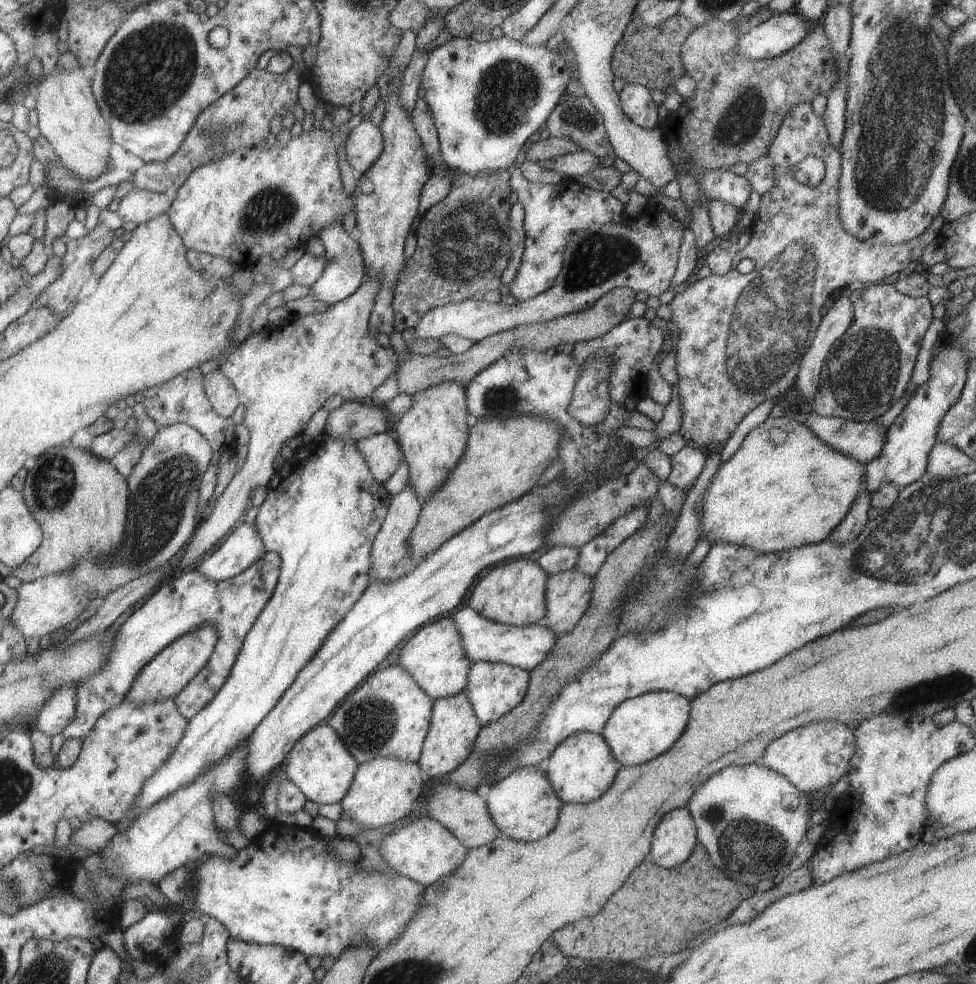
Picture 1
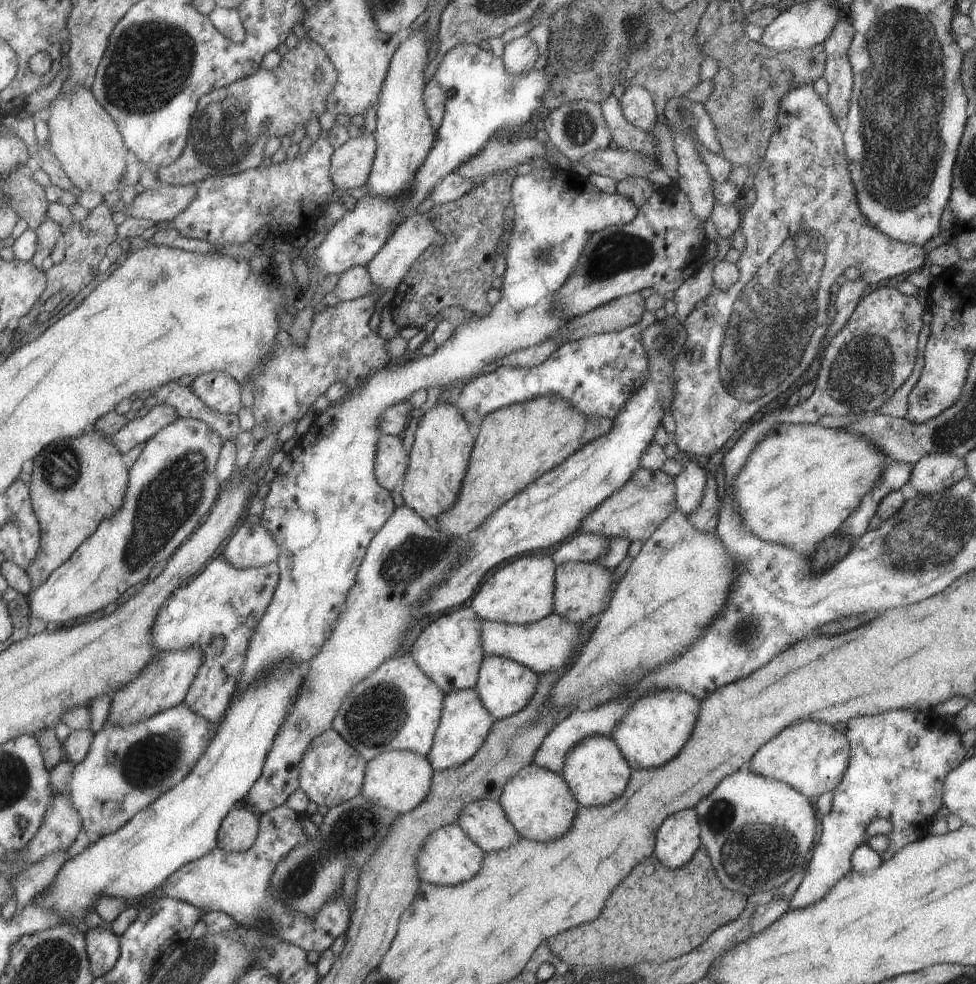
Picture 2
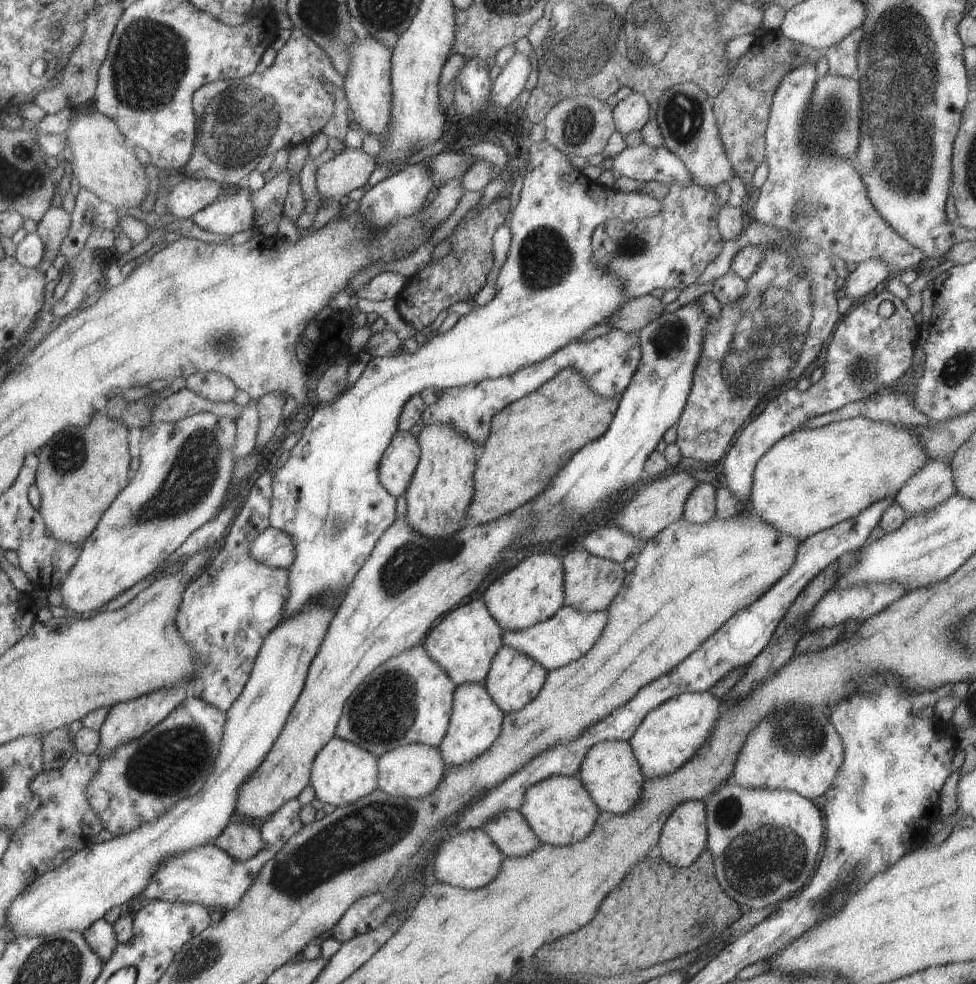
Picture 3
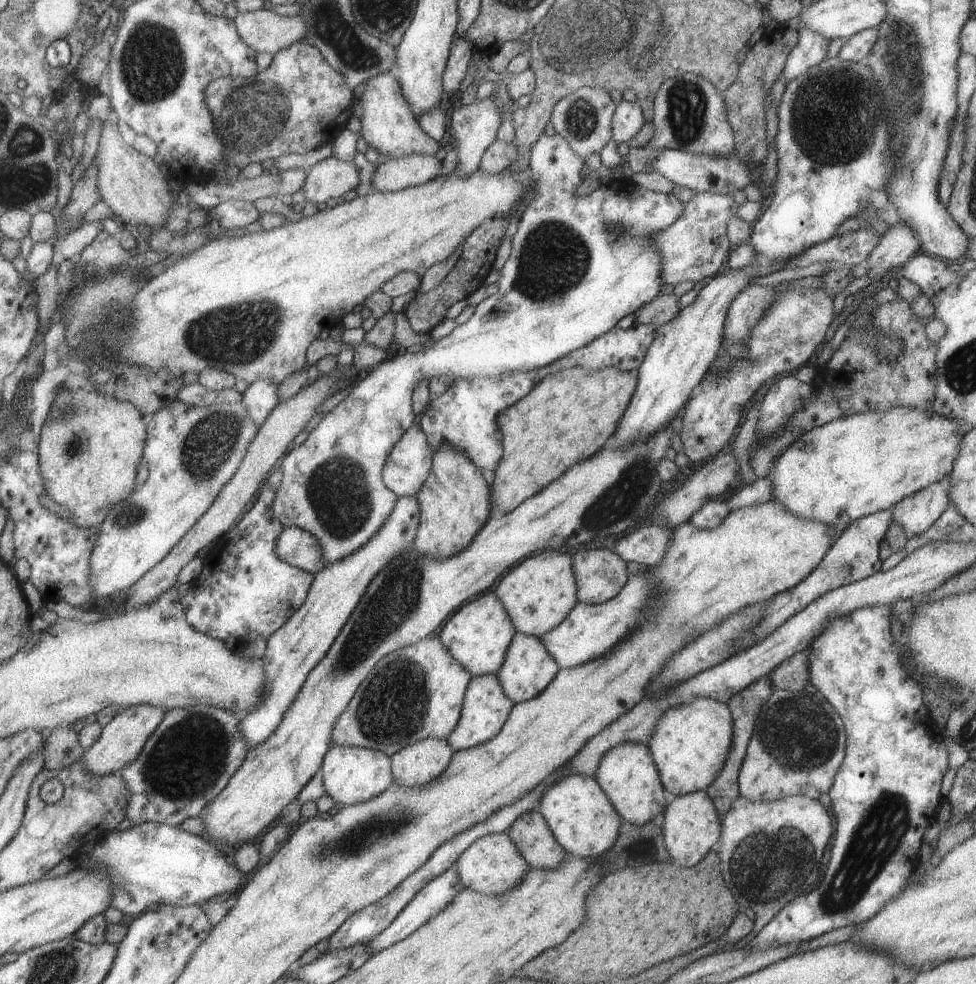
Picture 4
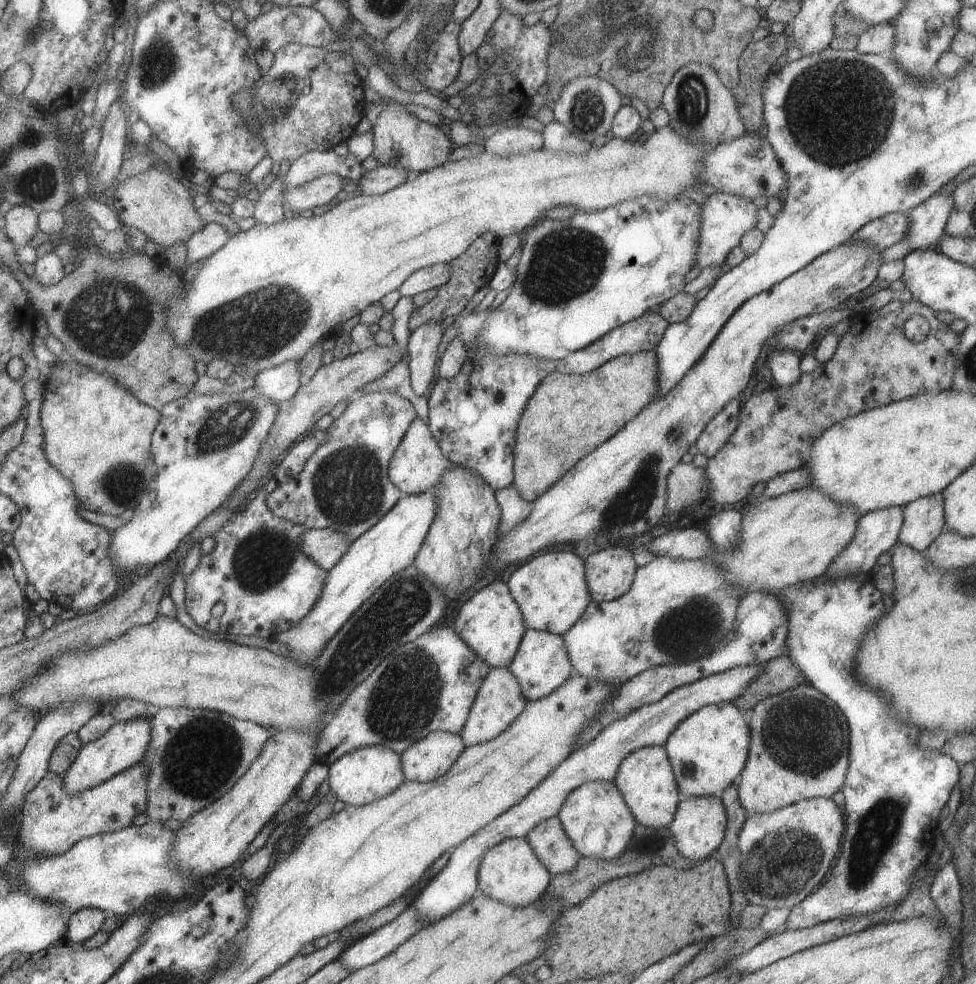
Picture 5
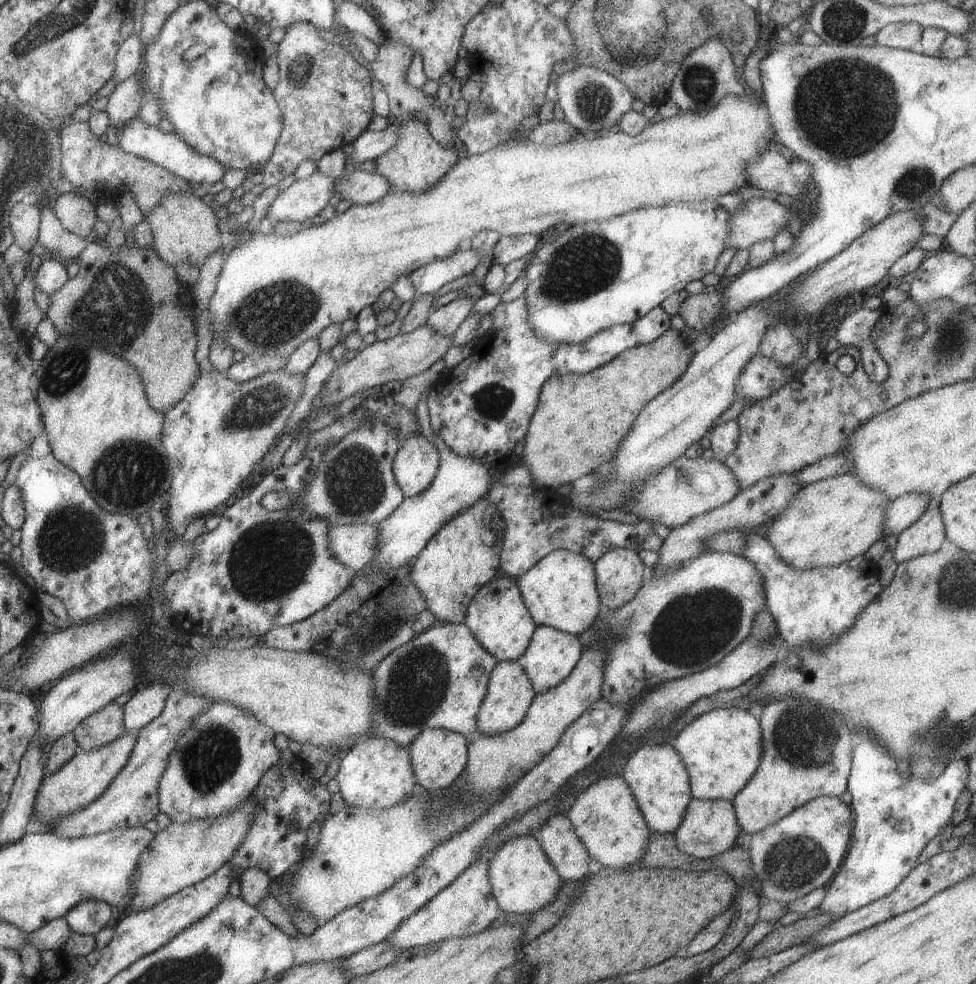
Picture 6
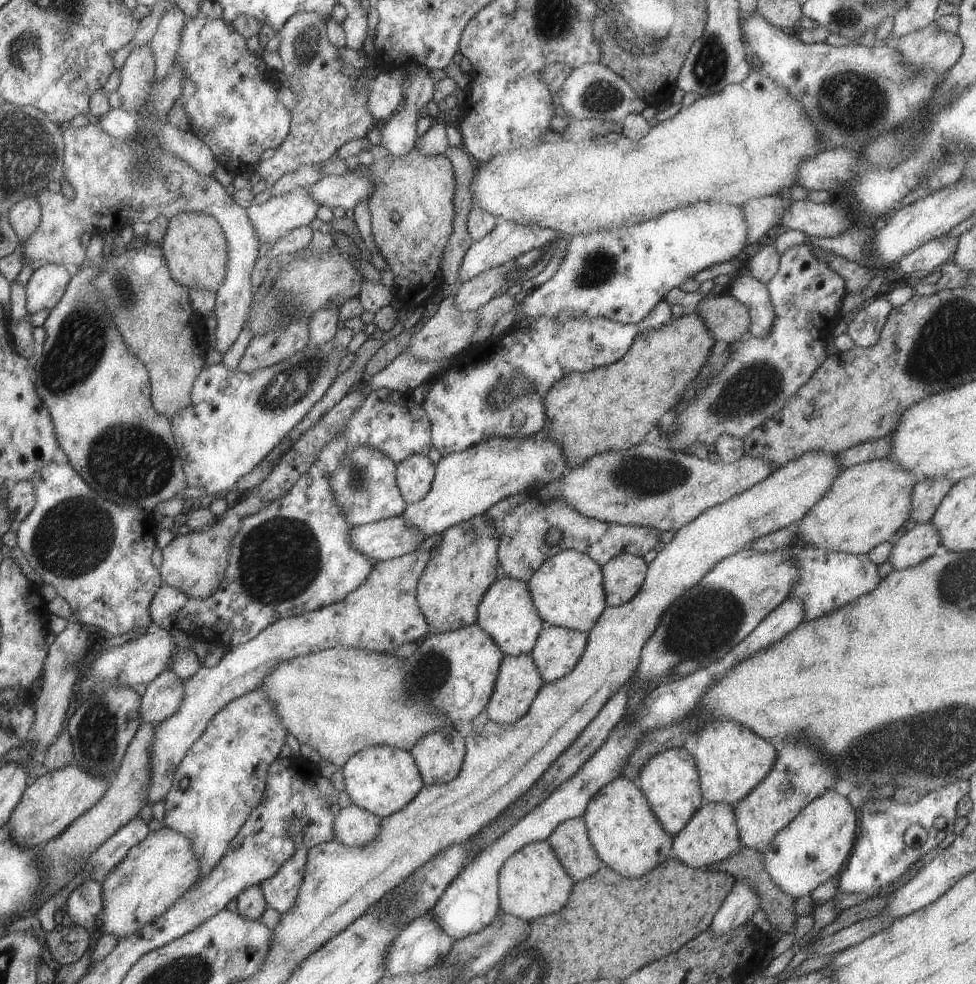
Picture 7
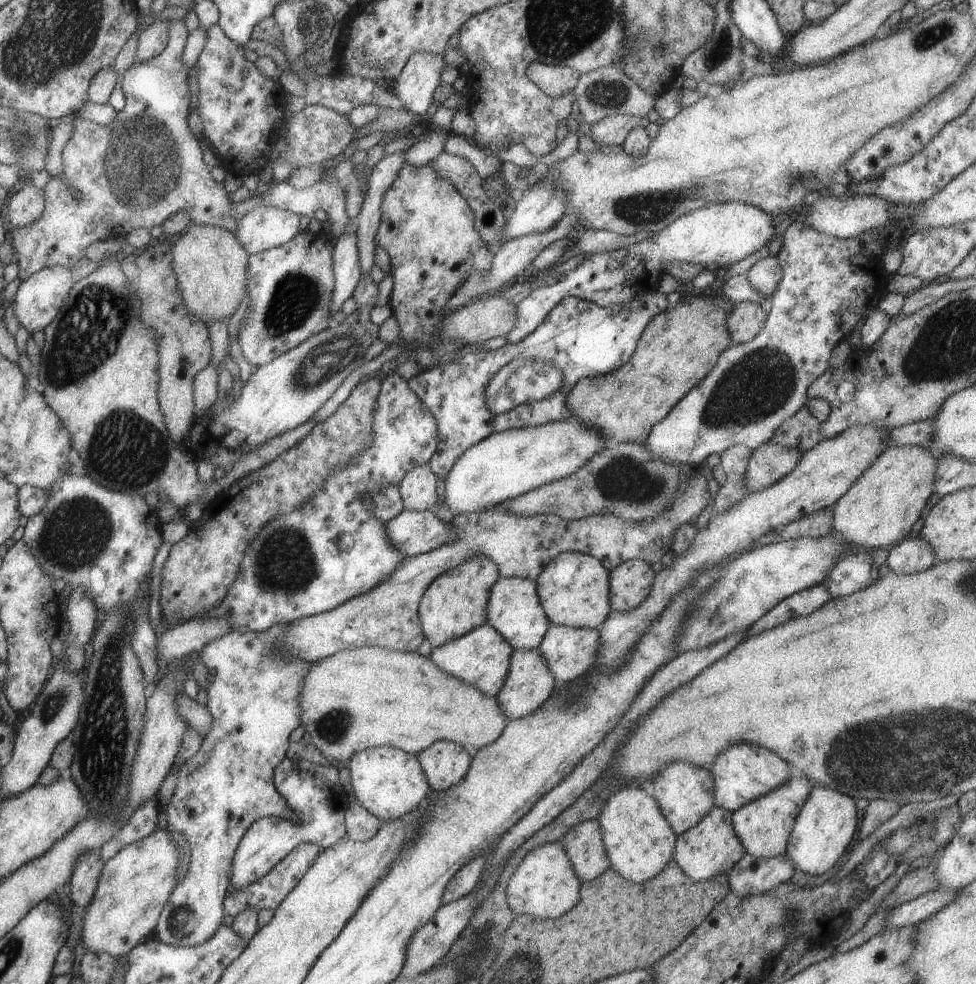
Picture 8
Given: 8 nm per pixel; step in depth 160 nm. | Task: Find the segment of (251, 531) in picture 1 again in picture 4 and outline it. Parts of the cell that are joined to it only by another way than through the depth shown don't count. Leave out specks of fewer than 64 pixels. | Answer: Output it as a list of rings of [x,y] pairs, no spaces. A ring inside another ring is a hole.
[[[284,527],[276,540],[277,556],[314,575],[324,567],[318,538],[299,527]]]

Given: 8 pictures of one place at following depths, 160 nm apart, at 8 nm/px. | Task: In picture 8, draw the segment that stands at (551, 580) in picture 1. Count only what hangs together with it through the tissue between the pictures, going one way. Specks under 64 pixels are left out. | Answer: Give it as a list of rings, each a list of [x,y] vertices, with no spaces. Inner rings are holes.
[[[627,559],[608,571],[608,599],[617,612],[631,611],[649,594],[654,572],[639,559]]]

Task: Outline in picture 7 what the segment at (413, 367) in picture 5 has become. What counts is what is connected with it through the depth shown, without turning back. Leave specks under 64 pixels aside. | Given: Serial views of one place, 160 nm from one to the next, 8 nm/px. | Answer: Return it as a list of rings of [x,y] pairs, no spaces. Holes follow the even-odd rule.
[[[509,260],[507,263],[501,263],[497,267],[477,273],[472,279],[463,281],[459,284],[458,291],[455,294],[455,305],[460,312],[476,312],[479,307],[482,307],[486,302],[489,302],[489,300],[495,297],[495,292],[503,286],[504,282],[508,281],[507,272],[514,269],[516,272],[520,272],[519,268],[515,268],[513,262],[514,260]]]

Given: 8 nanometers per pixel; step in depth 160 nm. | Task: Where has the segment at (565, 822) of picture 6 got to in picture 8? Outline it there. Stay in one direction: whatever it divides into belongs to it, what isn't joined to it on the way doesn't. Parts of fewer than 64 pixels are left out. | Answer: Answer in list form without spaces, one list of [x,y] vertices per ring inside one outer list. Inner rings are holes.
[[[597,819],[572,826],[559,842],[581,882],[593,880],[610,867]]]

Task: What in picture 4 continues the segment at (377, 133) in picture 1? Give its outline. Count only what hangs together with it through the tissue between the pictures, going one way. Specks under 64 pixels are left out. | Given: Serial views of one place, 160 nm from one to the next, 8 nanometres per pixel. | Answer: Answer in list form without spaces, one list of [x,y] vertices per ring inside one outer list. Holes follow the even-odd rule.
[[[332,154],[307,168],[302,184],[304,202],[335,203],[347,190],[354,189],[359,174],[353,163],[342,161]]]

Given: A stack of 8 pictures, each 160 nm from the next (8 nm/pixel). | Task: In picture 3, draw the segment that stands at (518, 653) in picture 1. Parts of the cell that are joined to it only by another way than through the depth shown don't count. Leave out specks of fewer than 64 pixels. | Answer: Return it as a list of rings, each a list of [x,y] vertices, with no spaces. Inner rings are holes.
[[[563,605],[547,620],[526,629],[518,631],[502,630],[501,640],[503,645],[525,653],[549,672],[582,657],[597,642],[607,621],[607,609],[580,611]]]

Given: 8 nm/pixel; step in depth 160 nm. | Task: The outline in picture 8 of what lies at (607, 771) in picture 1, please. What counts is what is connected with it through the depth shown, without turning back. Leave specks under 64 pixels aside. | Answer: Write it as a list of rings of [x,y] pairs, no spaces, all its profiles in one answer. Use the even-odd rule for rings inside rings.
[[[669,763],[665,770],[651,780],[646,789],[655,799],[661,814],[676,835],[683,834],[695,826],[714,806],[714,778],[709,769],[702,769],[689,763]]]

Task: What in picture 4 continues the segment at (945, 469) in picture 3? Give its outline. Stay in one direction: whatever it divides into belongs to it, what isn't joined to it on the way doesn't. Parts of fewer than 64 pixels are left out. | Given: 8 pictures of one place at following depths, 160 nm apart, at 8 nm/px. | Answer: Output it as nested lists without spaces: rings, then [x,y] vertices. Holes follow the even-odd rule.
[[[938,483],[930,484],[902,498],[889,510],[907,537],[925,532],[949,504],[948,492]]]

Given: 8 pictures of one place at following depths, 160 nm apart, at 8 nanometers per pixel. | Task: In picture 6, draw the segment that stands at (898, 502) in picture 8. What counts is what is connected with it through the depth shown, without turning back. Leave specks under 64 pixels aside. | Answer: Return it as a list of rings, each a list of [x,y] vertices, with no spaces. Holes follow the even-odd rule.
[[[851,471],[803,485],[788,507],[761,529],[778,557],[798,569],[837,565],[863,555],[884,534],[884,515],[891,501],[864,485]]]

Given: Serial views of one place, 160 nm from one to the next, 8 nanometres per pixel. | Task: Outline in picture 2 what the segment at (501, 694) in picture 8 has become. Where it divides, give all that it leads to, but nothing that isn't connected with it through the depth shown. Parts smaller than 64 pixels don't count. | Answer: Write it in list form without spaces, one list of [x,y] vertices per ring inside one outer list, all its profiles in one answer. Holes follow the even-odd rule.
[[[474,688],[469,690],[453,690],[443,696],[441,704],[441,717],[437,722],[437,729],[433,736],[431,750],[426,758],[433,770],[446,770],[464,764],[483,744],[487,732],[491,729],[494,719],[489,712],[481,706]]]

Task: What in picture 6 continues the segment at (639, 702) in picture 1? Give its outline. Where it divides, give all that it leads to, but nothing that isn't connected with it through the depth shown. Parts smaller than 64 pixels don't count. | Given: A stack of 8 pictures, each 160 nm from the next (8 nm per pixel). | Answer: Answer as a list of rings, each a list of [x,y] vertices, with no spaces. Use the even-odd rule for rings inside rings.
[[[731,707],[713,709],[694,718],[683,730],[680,730],[670,744],[681,757],[690,782],[693,799],[731,801],[755,774],[762,755],[762,736],[758,716],[751,710]]]

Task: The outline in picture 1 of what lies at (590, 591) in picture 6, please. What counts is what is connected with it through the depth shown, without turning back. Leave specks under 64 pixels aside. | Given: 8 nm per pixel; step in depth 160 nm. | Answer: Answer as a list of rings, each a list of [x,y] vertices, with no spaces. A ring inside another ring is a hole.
[[[519,558],[515,562],[495,566],[486,576],[477,580],[471,590],[468,606],[483,618],[509,626],[527,626],[541,623],[545,616],[545,589],[548,574],[535,562]]]

